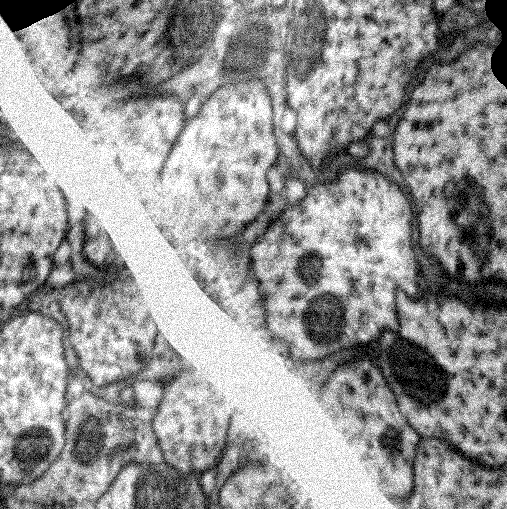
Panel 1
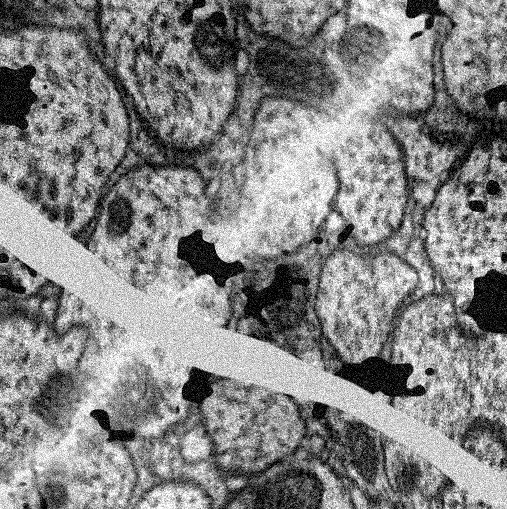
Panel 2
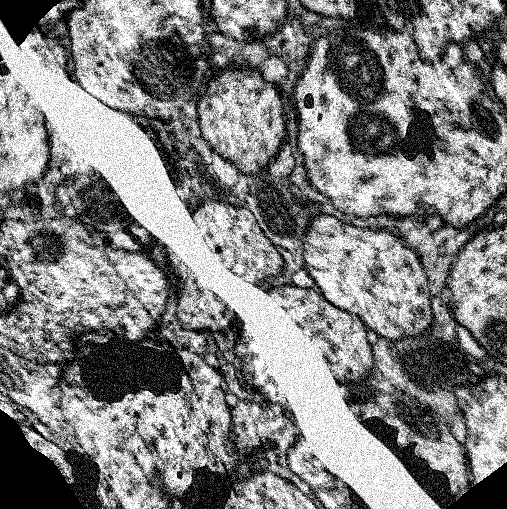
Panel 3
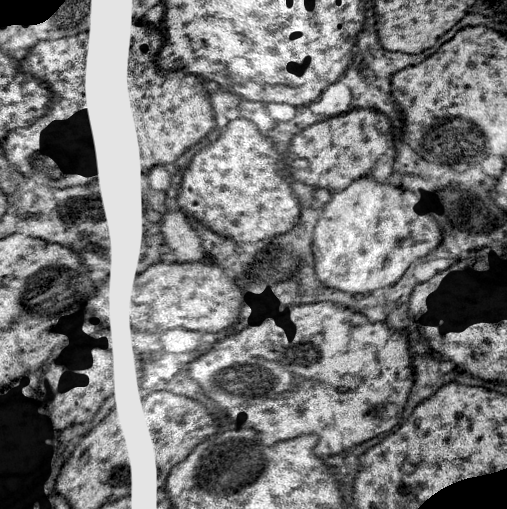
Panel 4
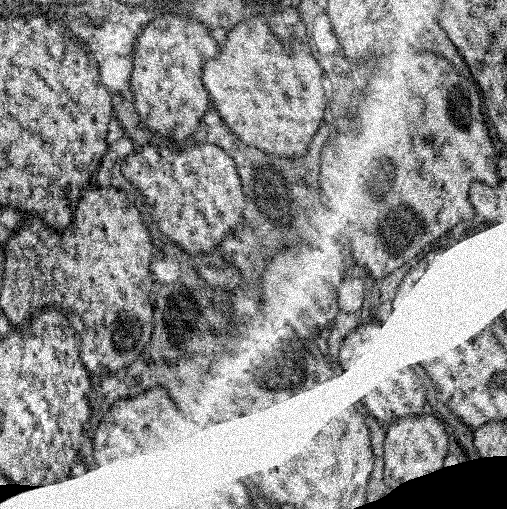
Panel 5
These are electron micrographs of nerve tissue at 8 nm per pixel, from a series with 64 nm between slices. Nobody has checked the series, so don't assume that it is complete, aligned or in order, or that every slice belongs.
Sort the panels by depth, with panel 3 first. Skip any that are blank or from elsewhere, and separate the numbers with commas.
3, 2, 5, 4, 1

